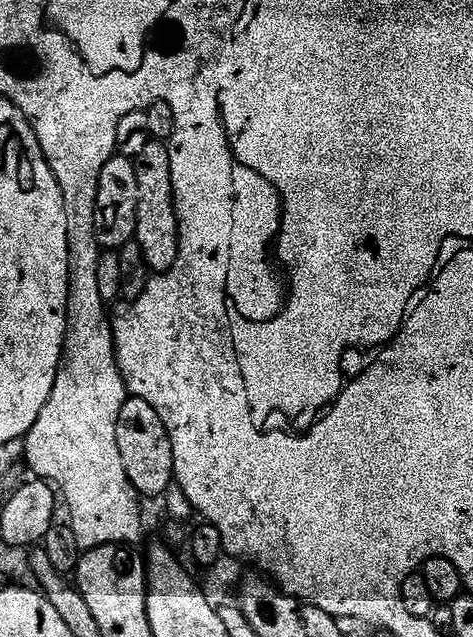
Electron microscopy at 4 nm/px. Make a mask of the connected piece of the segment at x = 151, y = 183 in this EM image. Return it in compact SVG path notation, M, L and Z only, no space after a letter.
M151 141L134 158L138 173L138 221L135 241L142 249L147 270L152 273L171 271L180 252L180 230L176 216L176 190L172 188L172 156L169 144Z

